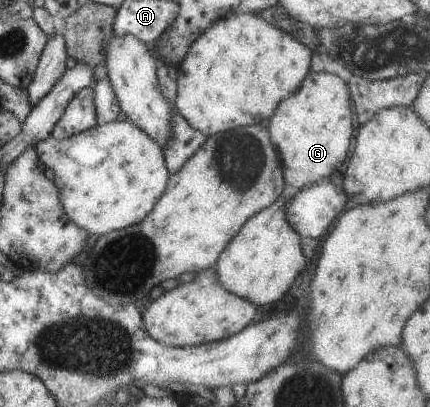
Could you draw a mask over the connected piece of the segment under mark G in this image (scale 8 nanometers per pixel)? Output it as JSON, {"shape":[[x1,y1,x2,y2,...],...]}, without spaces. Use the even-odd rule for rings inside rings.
{"shape":[[307,72,301,80,299,87,293,94,285,96,272,111,268,118,268,134,271,143,276,149,282,176,287,187,293,190,301,190,315,183,318,179,329,177,337,167,345,162,345,151,349,147,349,139,353,133,353,121,349,108,350,91,335,73,331,72]]}

